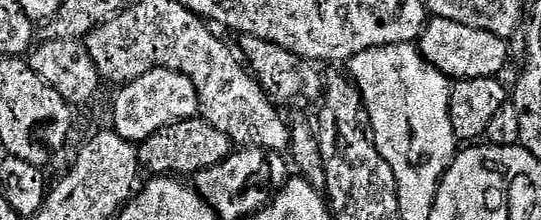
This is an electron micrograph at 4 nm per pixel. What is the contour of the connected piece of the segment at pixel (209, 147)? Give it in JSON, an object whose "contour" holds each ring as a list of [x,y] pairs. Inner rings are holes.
{"contour":[[[202,116],[186,118],[180,122],[169,124],[165,128],[157,128],[153,136],[138,143],[139,164],[151,176],[194,176],[205,168],[213,168],[221,164],[233,152],[233,143],[225,132],[213,128]]]}

